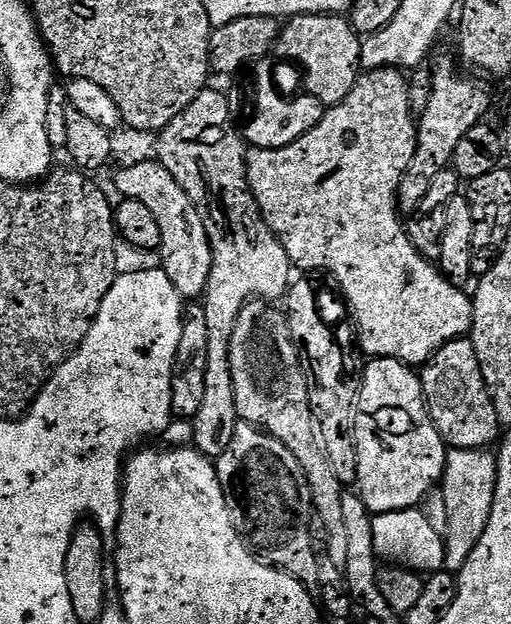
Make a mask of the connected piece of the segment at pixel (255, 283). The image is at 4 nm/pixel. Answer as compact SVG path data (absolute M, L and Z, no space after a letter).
M214 86L207 87L168 126L157 133L159 164L180 182L180 190L192 198L192 206L200 214L204 222L204 230L208 230L208 238L212 246L214 261L212 274L204 293L204 307L208 318L208 374L204 374L204 402L200 410L193 416L194 442L204 456L217 458L228 450L228 442L232 442L232 434L240 423L236 410L236 394L230 369L230 339L236 326L237 319L244 306L252 300L278 302L285 297L291 283L292 265L284 246L272 234L268 222L264 222L260 206L250 189L248 170L246 169L247 145L242 139L241 131L234 119L232 100L229 95L217 92Z

